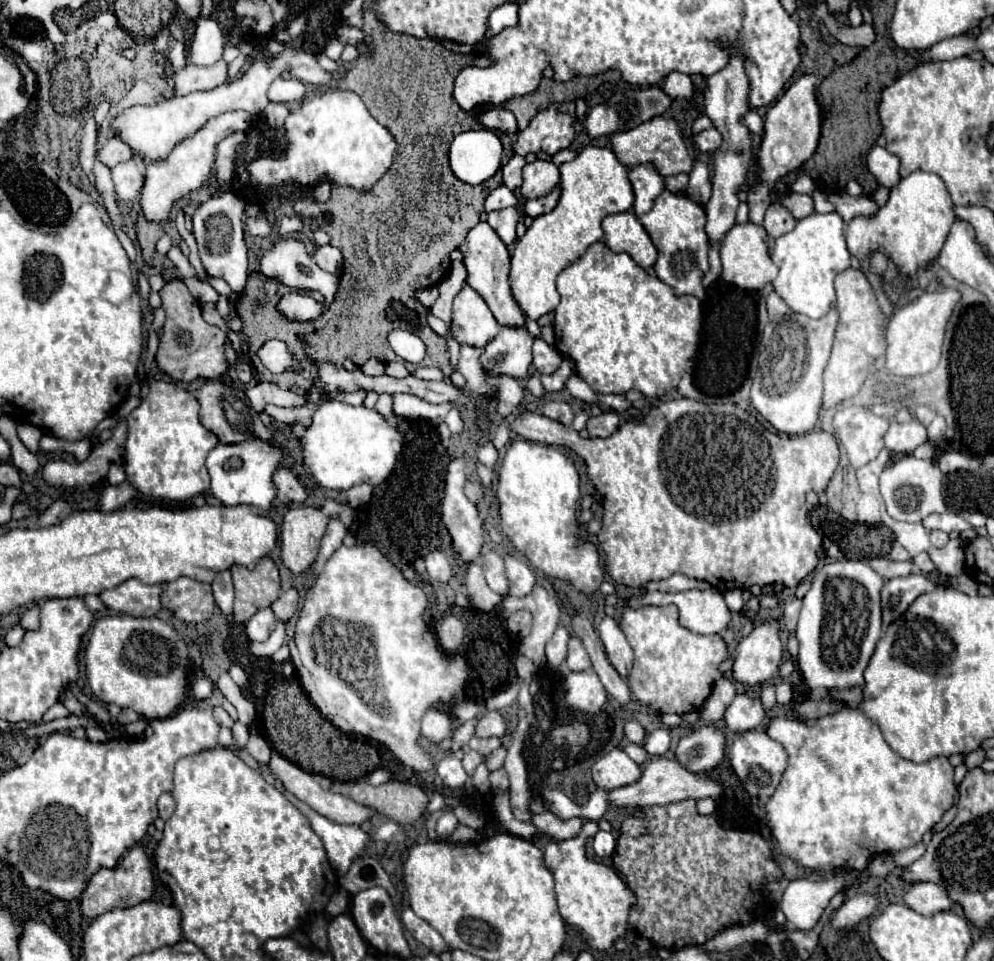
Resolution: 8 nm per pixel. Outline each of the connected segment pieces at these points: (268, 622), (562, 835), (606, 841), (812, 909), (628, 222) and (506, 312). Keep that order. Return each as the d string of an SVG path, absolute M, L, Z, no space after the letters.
M260 609L256 615L252 615L252 619L246 623L246 635L250 637L250 641L266 641L268 635L274 631L276 619L272 609Z
M544 811L540 815L532 815L532 825L536 825L536 829L540 833L548 833L548 835L552 835L556 839L568 839L576 831L580 831L578 827L582 827L582 819L574 817L574 819L562 821L556 815L552 815L550 811Z
M598 831L598 833L594 835L594 851L596 851L598 857L602 857L602 859L612 857L614 847L616 847L616 839L614 839L612 833L608 833L608 831Z
M848 871L828 877L826 881L806 881L794 879L780 899L780 909L786 915L788 923L794 923L794 915L800 915L800 929L812 929L820 915L824 913L828 901L842 891Z
M632 211L608 215L602 221L602 229L606 233L606 245L614 253L630 253L642 269L654 265L658 251Z
M478 223L474 225L464 243L458 247L464 255L464 265L468 269L468 279L466 283L480 293L480 297L486 301L486 305L490 307L494 319L498 321L498 325L506 327L506 325L514 325L514 329L524 329L526 321L522 311L518 309L510 287L508 287L508 261L510 261L510 253L504 247L504 243L500 241L500 237L494 233L494 229L488 223Z

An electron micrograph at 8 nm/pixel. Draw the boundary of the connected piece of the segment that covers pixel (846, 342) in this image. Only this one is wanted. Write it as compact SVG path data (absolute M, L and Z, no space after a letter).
M846 269L838 273L836 281L836 303L838 303L838 329L836 329L836 341L832 347L832 357L824 373L824 399L822 407L830 409L840 405L844 399L850 399L858 393L860 385L868 377L874 361L884 353L886 343L882 341L882 329L880 323L884 319L882 311L878 309L876 295L862 271Z

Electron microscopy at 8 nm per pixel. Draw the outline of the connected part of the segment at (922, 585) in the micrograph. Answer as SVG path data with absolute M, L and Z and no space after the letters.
M908 575L908 577L896 577L884 583L880 593L880 605L882 605L882 625L894 623L906 609L916 601L918 595L934 591L934 583L928 581L922 575Z

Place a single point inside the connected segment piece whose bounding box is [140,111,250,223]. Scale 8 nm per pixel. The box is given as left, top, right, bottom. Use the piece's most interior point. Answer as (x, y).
(165, 183)

